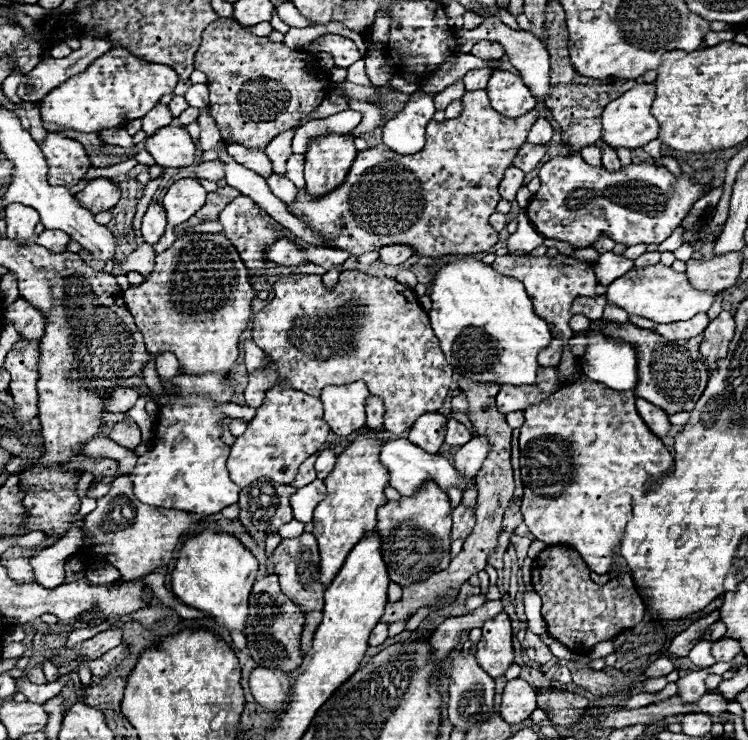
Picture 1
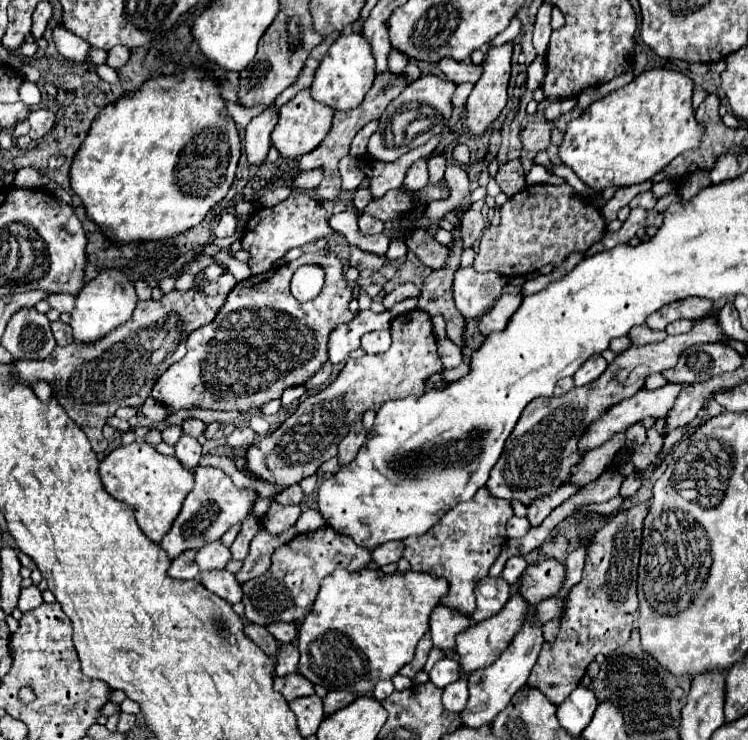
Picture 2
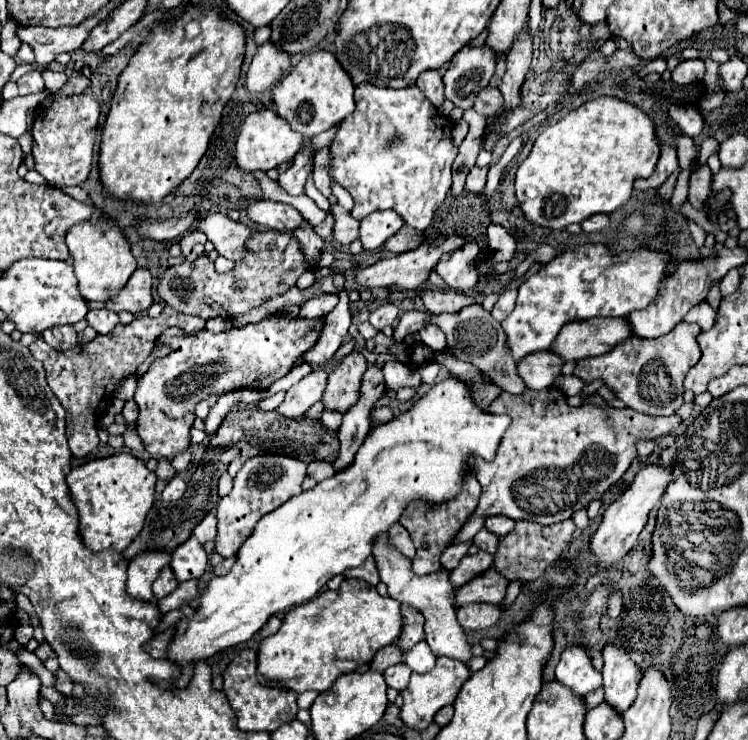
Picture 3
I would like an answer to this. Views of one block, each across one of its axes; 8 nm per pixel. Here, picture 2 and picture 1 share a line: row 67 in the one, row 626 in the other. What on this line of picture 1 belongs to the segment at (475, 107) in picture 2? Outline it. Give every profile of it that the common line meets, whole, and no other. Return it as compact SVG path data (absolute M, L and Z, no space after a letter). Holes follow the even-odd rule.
M506 612L482 626L482 638L476 646L476 660L492 678L504 676L510 664L514 664L512 630Z

